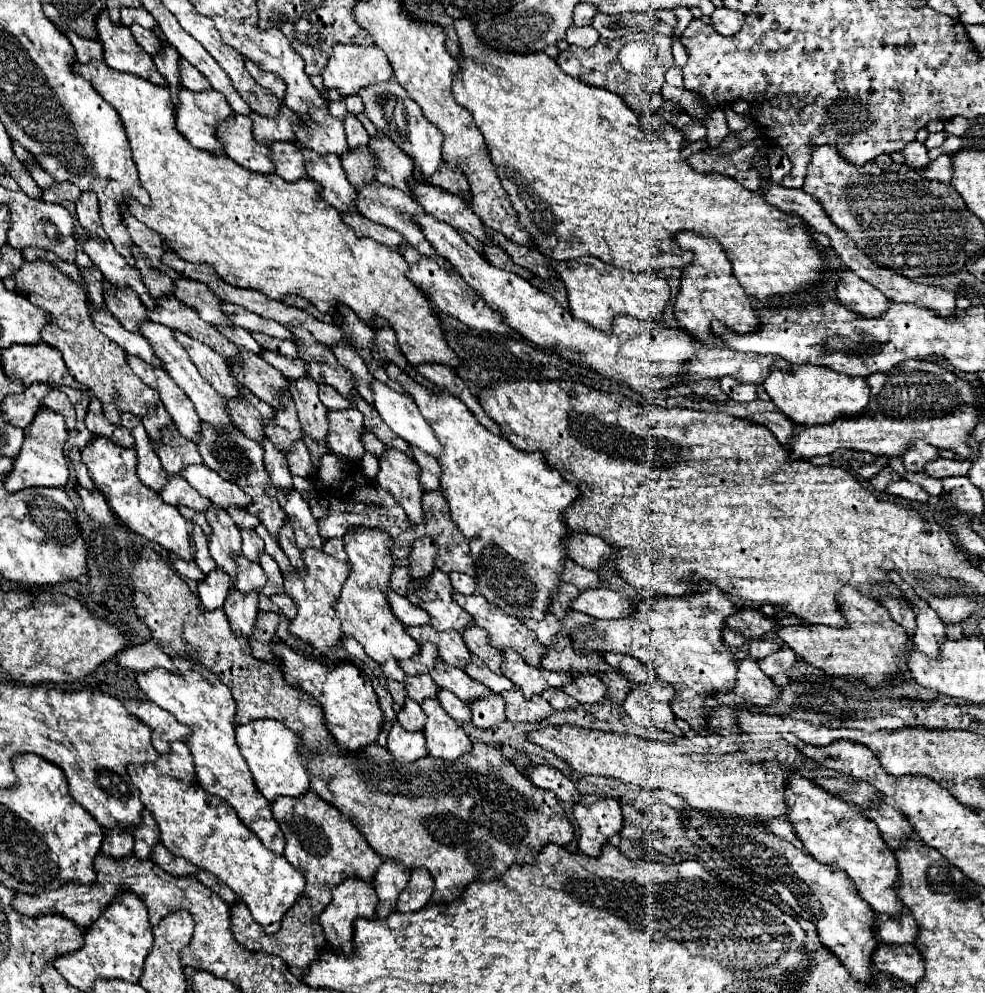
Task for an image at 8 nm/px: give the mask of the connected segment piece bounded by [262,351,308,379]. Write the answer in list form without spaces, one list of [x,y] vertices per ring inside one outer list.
[[[264,351],[262,359],[266,363],[272,363],[272,367],[276,367],[282,375],[288,375],[290,379],[308,377],[308,363],[304,363],[302,359],[284,359],[282,355],[276,355],[274,351]]]

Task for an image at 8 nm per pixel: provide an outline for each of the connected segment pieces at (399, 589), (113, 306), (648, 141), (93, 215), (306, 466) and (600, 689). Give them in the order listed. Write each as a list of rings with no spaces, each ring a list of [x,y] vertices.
[[[396,567],[396,575],[392,575],[392,591],[398,593],[398,595],[406,595],[408,593],[408,585],[410,585],[412,577],[410,577],[410,571],[408,567]]]
[[[112,287],[108,293],[106,293],[106,305],[108,305],[108,311],[134,335],[142,335],[142,325],[140,323],[146,323],[150,321],[148,315],[146,315],[146,305],[140,301],[140,297],[130,291],[128,287],[126,289],[120,289],[120,287]]]
[[[456,19],[454,21],[456,33],[460,37],[460,45],[462,45],[462,57],[460,57],[460,69],[466,65],[466,73],[458,73],[454,79],[454,99],[472,111],[476,125],[480,127],[480,131],[484,133],[492,163],[498,167],[498,175],[502,179],[502,187],[508,191],[512,205],[520,217],[520,225],[532,233],[532,237],[536,239],[536,247],[548,255],[554,261],[568,261],[568,259],[580,259],[584,255],[592,255],[602,259],[604,263],[610,263],[614,267],[632,271],[632,273],[642,273],[642,271],[662,271],[662,269],[686,269],[688,265],[692,265],[694,255],[690,251],[682,251],[676,235],[680,231],[694,231],[694,233],[702,233],[706,237],[716,237],[724,251],[728,253],[730,261],[732,261],[732,271],[736,275],[736,279],[740,281],[740,285],[746,289],[748,295],[752,295],[754,299],[758,299],[760,303],[768,305],[772,299],[782,299],[782,297],[792,297],[800,291],[808,291],[812,287],[820,285],[820,275],[824,275],[824,267],[826,267],[826,257],[822,255],[822,251],[818,251],[816,241],[812,239],[812,229],[804,223],[802,217],[798,215],[790,215],[780,211],[778,207],[772,207],[768,203],[764,203],[764,199],[760,199],[758,193],[752,193],[748,189],[744,189],[736,179],[732,177],[724,177],[724,175],[716,175],[716,173],[696,173],[684,159],[682,159],[682,143],[686,143],[684,133],[674,129],[672,125],[662,127],[660,133],[646,133],[642,129],[642,117],[632,111],[624,99],[616,93],[610,93],[606,89],[596,89],[590,85],[584,85],[582,81],[566,75],[558,63],[554,59],[550,59],[544,51],[536,53],[536,55],[504,55],[500,51],[492,51],[488,47],[484,47],[476,35],[474,35],[474,27],[472,21],[468,19]]]
[[[86,191],[80,195],[80,199],[76,201],[76,215],[78,215],[78,223],[90,231],[92,235],[100,237],[100,239],[108,239],[108,235],[104,233],[102,225],[100,225],[100,203],[96,193]]]
[[[300,441],[300,443],[296,443],[296,449],[288,455],[288,465],[290,465],[290,473],[292,475],[298,475],[298,477],[310,477],[310,473],[314,473],[312,471],[312,467],[314,467],[314,463],[312,463],[312,457],[310,457],[310,451],[308,451],[308,447]]]
[[[574,675],[574,679],[576,679],[576,683],[570,683],[568,687],[564,687],[564,691],[568,695],[572,695],[576,701],[580,701],[580,703],[602,703],[602,699],[606,699],[608,689],[600,677],[596,677],[596,675]]]

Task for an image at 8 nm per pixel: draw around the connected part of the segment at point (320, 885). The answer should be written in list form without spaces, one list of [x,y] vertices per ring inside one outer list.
[[[308,791],[308,795],[302,795],[300,799],[292,799],[292,797],[276,799],[276,805],[272,803],[272,813],[286,835],[284,857],[290,861],[292,867],[296,867],[306,877],[304,895],[288,911],[288,915],[284,915],[282,927],[278,933],[274,935],[264,933],[264,927],[260,927],[252,919],[244,903],[238,903],[230,911],[232,931],[236,941],[248,951],[278,955],[286,963],[306,969],[318,957],[318,953],[324,951],[328,945],[326,937],[322,935],[318,917],[322,909],[328,907],[332,899],[332,889],[340,885],[342,881],[354,879],[354,877],[366,883],[374,883],[374,875],[378,867],[384,863],[384,859],[368,845],[368,841],[360,835],[360,831],[356,831],[356,827],[344,815],[336,811],[336,807],[332,807],[330,803],[326,803],[312,791]]]

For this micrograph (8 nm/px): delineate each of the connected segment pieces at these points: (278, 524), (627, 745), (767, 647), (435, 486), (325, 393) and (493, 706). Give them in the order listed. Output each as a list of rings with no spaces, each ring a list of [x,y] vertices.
[[[204,423],[204,439],[200,439],[198,443],[198,451],[206,463],[206,467],[214,469],[220,477],[224,477],[226,481],[234,481],[246,495],[252,497],[252,505],[248,505],[248,511],[252,515],[256,515],[260,519],[260,523],[268,529],[268,533],[278,541],[278,533],[286,523],[286,515],[284,509],[278,505],[276,499],[276,489],[264,469],[264,449],[260,443],[252,443],[252,439],[246,439],[246,435],[242,431],[228,429],[228,431],[220,431],[216,427],[208,427],[208,423]]]
[[[744,709],[738,711],[738,725],[740,731],[750,735],[750,741],[742,751],[726,757],[710,757],[700,753],[680,755],[680,751],[668,743],[646,741],[632,735],[584,731],[580,727],[544,727],[530,733],[530,741],[534,741],[536,745],[548,751],[554,751],[558,757],[570,763],[574,771],[582,775],[614,777],[624,783],[634,783],[644,790],[672,791],[684,797],[690,803],[690,807],[702,809],[712,815],[726,813],[762,825],[768,823],[770,819],[788,815],[788,805],[784,801],[788,773],[798,773],[810,779],[814,785],[822,787],[824,791],[832,793],[834,797],[840,797],[846,803],[858,807],[872,809],[878,807],[878,803],[882,803],[882,793],[864,781],[852,779],[834,769],[822,769],[822,767],[808,769],[802,751],[798,751],[782,737],[784,733],[794,733],[800,741],[810,745],[830,745],[832,741],[838,739],[854,741],[854,737],[846,737],[844,727],[834,729],[834,727],[826,727],[824,723],[814,725],[810,721],[796,721],[792,717],[772,717],[764,713],[748,713]]]
[[[762,639],[760,643],[750,643],[750,657],[752,657],[754,661],[760,661],[760,659],[776,653],[778,649],[780,649],[778,643],[768,641],[768,639]]]
[[[412,447],[412,451],[414,451],[414,461],[420,465],[420,471],[422,471],[420,481],[422,481],[424,489],[426,491],[442,491],[442,485],[440,485],[442,467],[440,467],[440,463],[432,455],[428,455],[416,447]]]
[[[320,385],[320,401],[328,411],[342,411],[350,407],[350,401],[330,385]]]
[[[492,695],[488,699],[480,699],[480,703],[470,703],[472,721],[480,729],[494,729],[506,721],[506,707],[500,695]]]

